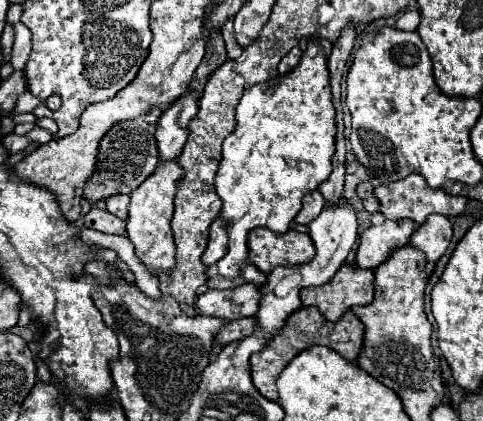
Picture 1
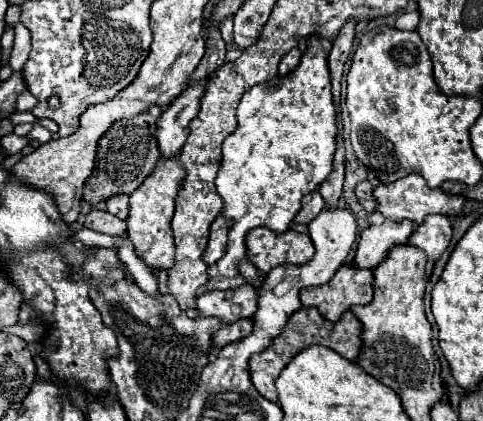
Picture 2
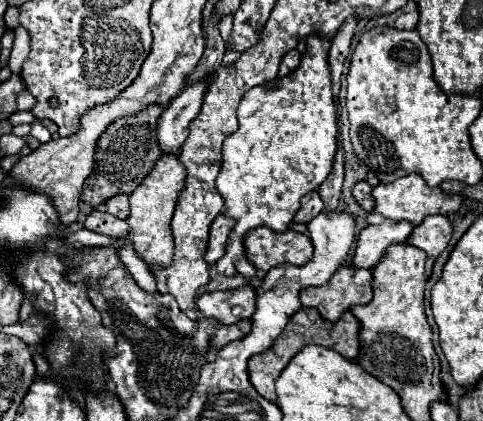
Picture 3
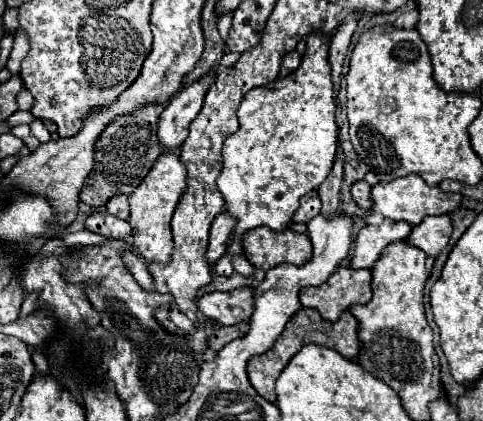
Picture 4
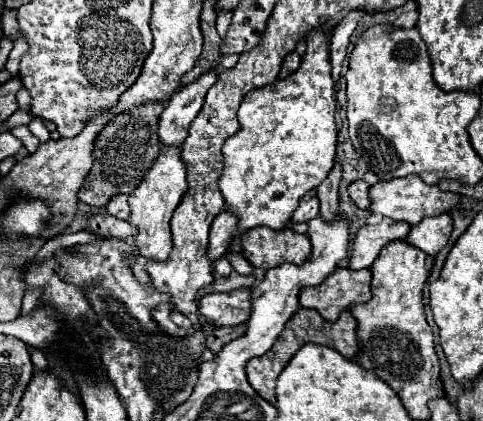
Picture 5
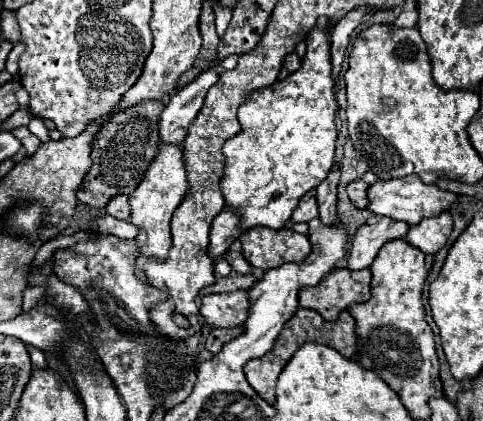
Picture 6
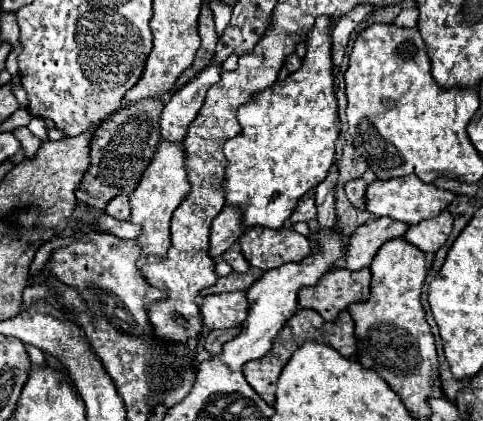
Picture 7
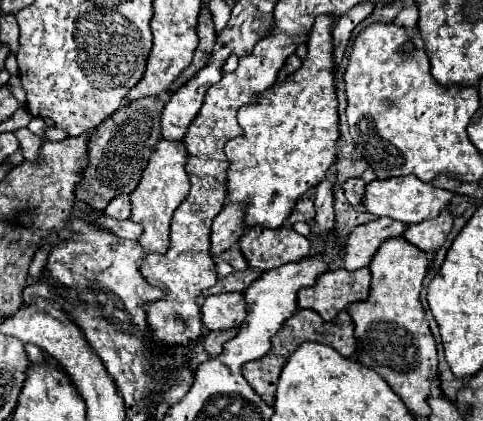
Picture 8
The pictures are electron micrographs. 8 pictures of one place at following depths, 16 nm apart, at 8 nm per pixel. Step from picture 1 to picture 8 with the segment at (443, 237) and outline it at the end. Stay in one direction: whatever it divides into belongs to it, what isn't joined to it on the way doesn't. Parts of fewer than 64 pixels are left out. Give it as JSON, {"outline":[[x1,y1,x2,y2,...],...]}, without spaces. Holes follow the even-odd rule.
{"outline":[[446,208,432,220,424,220,420,224,408,226,404,232,404,238,424,252,430,252,430,250,434,252,442,246,450,230,452,230,452,214]]}

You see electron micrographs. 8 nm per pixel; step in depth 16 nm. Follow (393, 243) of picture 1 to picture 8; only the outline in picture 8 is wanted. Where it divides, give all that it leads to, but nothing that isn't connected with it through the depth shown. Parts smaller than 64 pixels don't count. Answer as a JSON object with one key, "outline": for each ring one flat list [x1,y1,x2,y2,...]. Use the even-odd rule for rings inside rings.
{"outline":[[376,218,374,222,356,226,344,242,344,252,342,252,344,268,356,270,368,266,378,246,388,238,402,236,404,228,406,228,404,224,388,218]]}

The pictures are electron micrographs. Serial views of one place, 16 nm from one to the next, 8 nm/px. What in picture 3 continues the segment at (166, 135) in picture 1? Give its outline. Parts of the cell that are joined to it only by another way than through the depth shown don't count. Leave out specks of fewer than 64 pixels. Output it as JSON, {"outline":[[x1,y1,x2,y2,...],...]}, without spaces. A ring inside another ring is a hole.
{"outline":[[206,76,202,82,186,86,184,92,180,92,180,96,174,96,172,102,164,108,156,132,164,154,178,152,188,138,188,124,194,120,194,116,198,116,204,92,210,82,212,76]]}

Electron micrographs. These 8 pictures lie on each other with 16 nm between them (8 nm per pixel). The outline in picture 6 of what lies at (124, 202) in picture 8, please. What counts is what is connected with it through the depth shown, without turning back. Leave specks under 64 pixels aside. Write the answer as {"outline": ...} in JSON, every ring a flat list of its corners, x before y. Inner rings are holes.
{"outline":[[120,194,116,198,112,198,106,206,106,212,114,218,120,218,120,220,128,220,130,218,130,206,128,206,128,196]]}

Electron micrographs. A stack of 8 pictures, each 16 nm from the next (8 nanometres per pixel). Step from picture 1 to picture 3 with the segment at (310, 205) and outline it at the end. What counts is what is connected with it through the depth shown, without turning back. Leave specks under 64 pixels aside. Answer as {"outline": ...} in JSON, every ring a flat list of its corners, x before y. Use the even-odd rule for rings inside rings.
{"outline":[[308,192,302,202,300,202,300,210,294,214,294,222,304,222,308,224,308,220,312,220,314,216,318,216,322,210,322,200,318,196,318,192]]}

